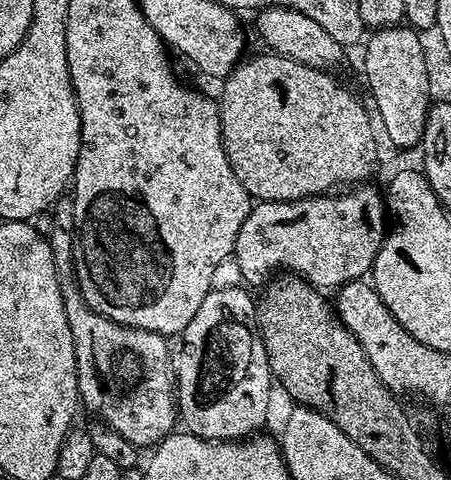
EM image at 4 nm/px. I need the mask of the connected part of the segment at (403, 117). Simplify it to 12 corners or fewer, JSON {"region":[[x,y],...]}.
{"region":[[411,26],[375,29],[364,76],[389,142],[423,141],[428,60]]}

